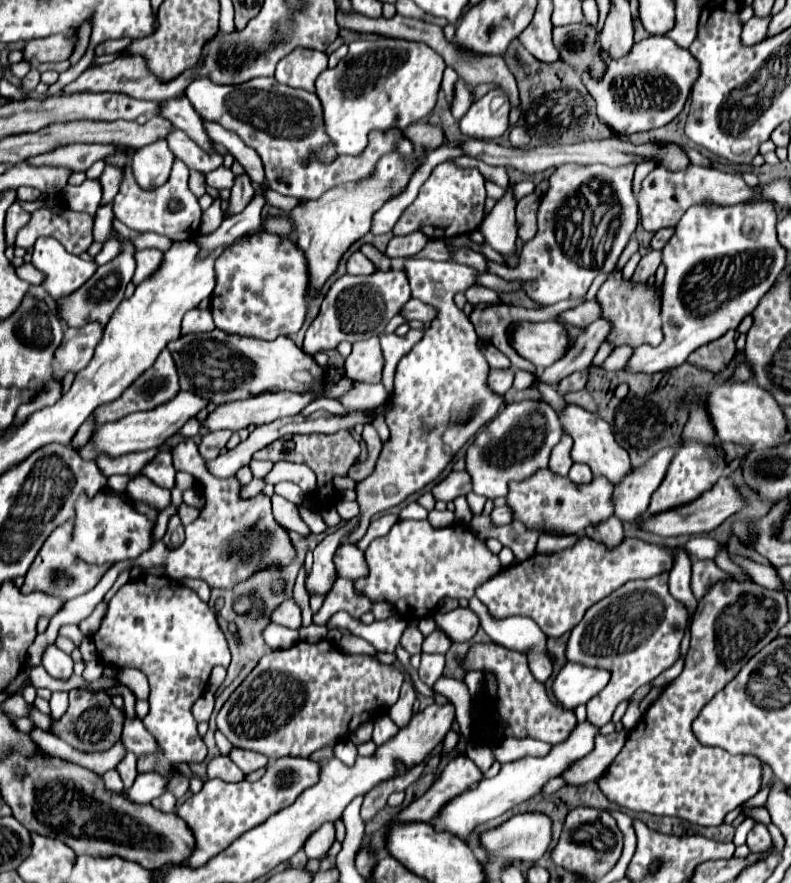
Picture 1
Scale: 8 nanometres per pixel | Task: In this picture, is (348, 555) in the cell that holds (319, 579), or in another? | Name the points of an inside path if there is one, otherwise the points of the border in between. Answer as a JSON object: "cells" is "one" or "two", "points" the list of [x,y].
{"cells":"two","points":[[338,578],[338,572],[336,572],[336,567],[334,564],[334,556],[336,550],[338,549],[338,546],[340,546]]}

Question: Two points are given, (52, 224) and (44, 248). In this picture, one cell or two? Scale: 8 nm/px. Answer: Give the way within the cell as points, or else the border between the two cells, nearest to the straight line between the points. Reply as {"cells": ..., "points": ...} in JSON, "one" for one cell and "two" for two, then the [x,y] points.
{"cells":"two","points":[[32,249],[39,237],[48,237],[59,241],[69,253],[80,255]]}

